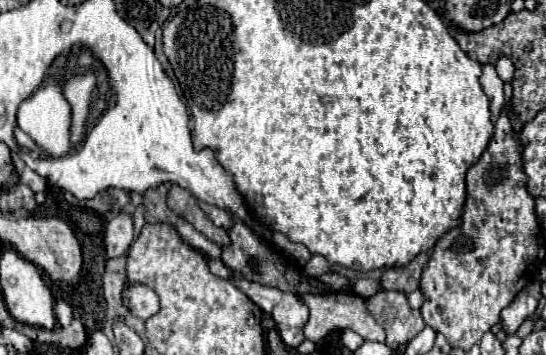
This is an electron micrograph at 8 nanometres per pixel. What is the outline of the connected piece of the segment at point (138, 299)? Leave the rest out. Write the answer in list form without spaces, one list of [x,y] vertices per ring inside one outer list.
[[[126,279],[126,283],[128,283],[128,287],[124,287],[124,291],[122,291],[124,307],[128,307],[130,313],[136,315],[138,319],[148,319],[148,317],[156,315],[160,309],[158,295],[142,283],[128,281],[128,279]]]

